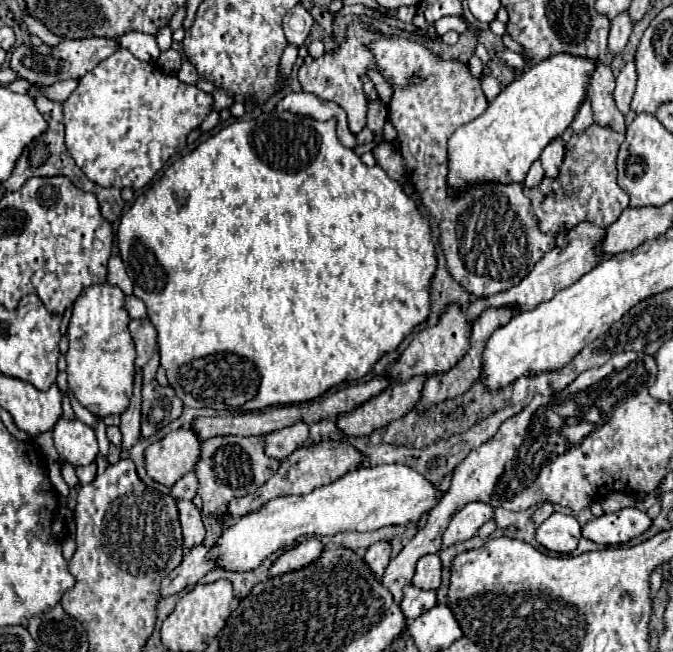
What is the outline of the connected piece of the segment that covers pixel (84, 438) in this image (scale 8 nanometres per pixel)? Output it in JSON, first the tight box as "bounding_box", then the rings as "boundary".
{"bounding_box":[54,419,98,467],"boundary":[[[58,419],[54,425],[54,447],[60,453],[60,459],[78,467],[90,465],[98,455],[98,443],[94,431],[82,421]]]}

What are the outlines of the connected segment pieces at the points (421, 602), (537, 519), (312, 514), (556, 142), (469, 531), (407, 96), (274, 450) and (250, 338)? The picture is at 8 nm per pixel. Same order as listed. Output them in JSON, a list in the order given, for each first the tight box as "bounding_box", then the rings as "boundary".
[{"bounding_box":[400,585,436,619],"boundary":[[[414,585],[404,587],[404,599],[400,603],[400,609],[406,615],[406,619],[416,619],[434,605],[436,605],[436,591],[424,591]]]},{"bounding_box":[532,503,554,525],"boundary":[[[550,503],[540,505],[540,507],[532,513],[532,521],[534,521],[534,525],[540,525],[540,523],[542,523],[544,519],[548,519],[552,513],[554,513],[554,507],[552,507]]]},{"bounding_box":[210,463,442,571],"boundary":[[[402,463],[376,467],[358,467],[342,479],[318,487],[308,495],[290,495],[272,499],[256,513],[248,513],[238,523],[224,529],[218,543],[210,549],[210,557],[228,571],[256,569],[272,551],[292,547],[302,537],[334,535],[338,531],[374,531],[386,525],[416,523],[424,513],[442,499],[442,491]]]},{"bounding_box":[540,137,564,177],"boundary":[[[562,137],[552,139],[546,145],[546,149],[542,151],[542,155],[540,155],[540,161],[542,161],[542,167],[544,167],[544,175],[546,177],[556,177],[559,173],[564,156],[564,145],[562,143],[564,143]]]},{"bounding_box":[442,501,494,547],"boundary":[[[472,501],[468,505],[464,505],[462,511],[458,511],[444,537],[442,537],[442,547],[450,547],[452,543],[458,543],[458,541],[466,541],[470,537],[476,535],[476,531],[494,517],[494,509],[488,505],[488,503],[482,503],[482,501]]]},{"bounding_box":[372,39,556,297],"boundary":[[[378,39],[372,43],[372,53],[386,79],[408,79],[412,75],[424,79],[418,85],[394,89],[394,97],[388,105],[388,119],[398,131],[398,145],[406,161],[408,177],[414,183],[422,205],[438,223],[440,247],[452,279],[476,297],[490,297],[518,285],[544,253],[556,247],[554,235],[544,235],[536,227],[536,217],[530,213],[522,183],[482,183],[458,197],[446,193],[446,143],[458,127],[476,119],[476,115],[482,115],[488,107],[480,81],[470,75],[468,65],[444,61],[416,39]]]},{"bounding_box":[266,423,308,461],"boundary":[[[294,423],[292,427],[284,427],[280,431],[274,431],[272,435],[266,435],[266,455],[282,461],[292,451],[302,447],[306,441],[308,441],[308,425]]]},{"bounding_box":[118,111,436,411],"boundary":[[[272,111],[224,127],[200,143],[192,153],[174,161],[162,177],[134,201],[122,215],[118,247],[134,283],[134,295],[146,303],[148,319],[158,331],[160,365],[166,369],[170,387],[186,407],[258,411],[270,405],[312,401],[338,383],[362,379],[384,353],[394,351],[418,323],[428,319],[430,313],[430,281],[436,271],[430,225],[420,215],[416,203],[382,167],[364,165],[352,149],[340,145],[334,119],[320,123],[312,117]]]}]

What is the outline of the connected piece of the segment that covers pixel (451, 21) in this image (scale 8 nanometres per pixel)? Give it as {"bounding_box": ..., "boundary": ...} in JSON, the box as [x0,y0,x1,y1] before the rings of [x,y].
{"bounding_box":[436,15,466,35],"boundary":[[[446,15],[446,17],[440,17],[436,23],[436,31],[438,35],[444,35],[446,31],[456,31],[456,33],[466,33],[466,23],[460,19],[460,17],[452,17],[452,15]]]}

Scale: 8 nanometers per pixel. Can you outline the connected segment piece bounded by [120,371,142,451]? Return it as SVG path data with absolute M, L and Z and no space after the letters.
M136 373L134 395L130 399L130 407L120 415L120 433L122 433L122 451L128 451L140 439L140 389L142 389L142 373Z

